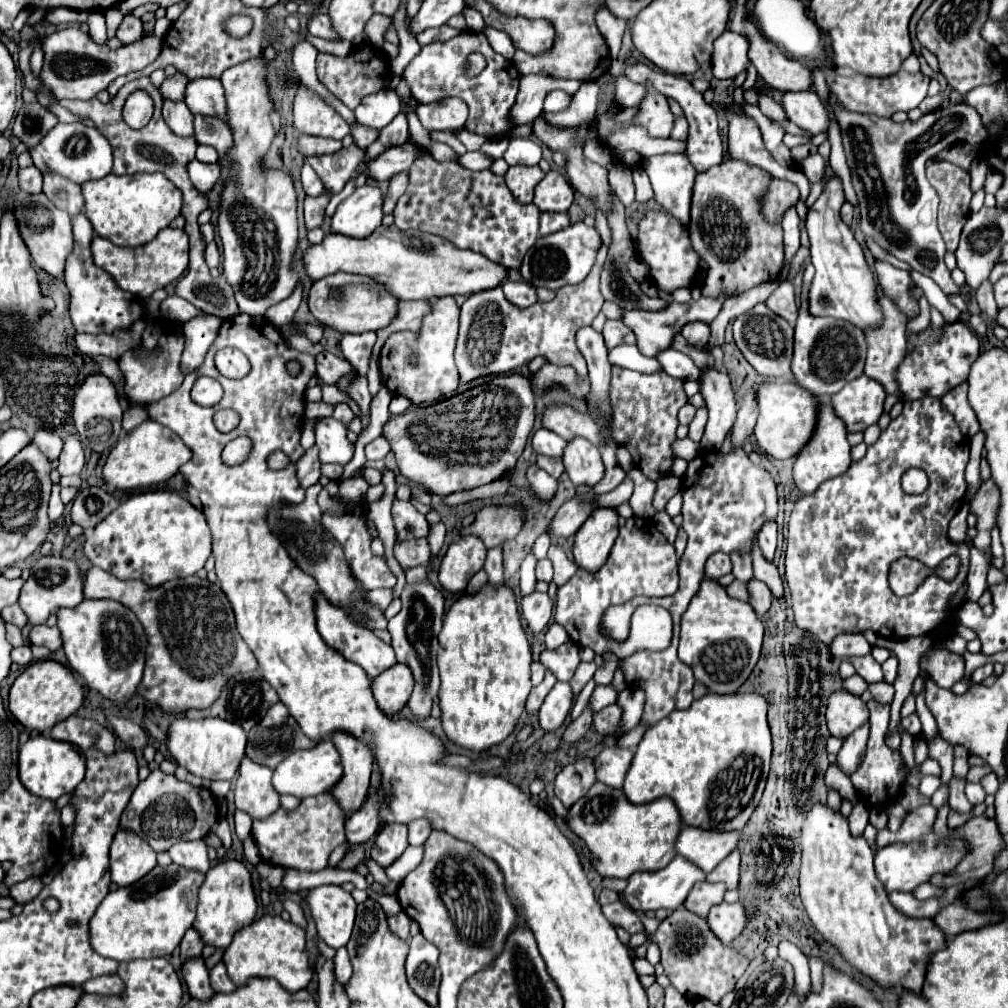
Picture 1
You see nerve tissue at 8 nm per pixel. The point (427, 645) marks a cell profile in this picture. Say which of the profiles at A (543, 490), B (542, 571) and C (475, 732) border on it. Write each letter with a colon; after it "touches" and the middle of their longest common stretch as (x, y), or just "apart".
A: apart
B: apart
C: touches (436, 655)

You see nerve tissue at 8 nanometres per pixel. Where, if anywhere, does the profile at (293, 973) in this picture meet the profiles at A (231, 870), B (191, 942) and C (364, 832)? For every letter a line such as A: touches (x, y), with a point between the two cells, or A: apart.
A: touches (236, 930)
B: apart
C: apart

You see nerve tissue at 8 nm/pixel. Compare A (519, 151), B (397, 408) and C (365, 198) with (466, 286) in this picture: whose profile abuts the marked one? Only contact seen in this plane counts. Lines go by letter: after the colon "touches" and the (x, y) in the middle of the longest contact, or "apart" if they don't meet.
A: apart
B: apart
C: touches (355, 238)

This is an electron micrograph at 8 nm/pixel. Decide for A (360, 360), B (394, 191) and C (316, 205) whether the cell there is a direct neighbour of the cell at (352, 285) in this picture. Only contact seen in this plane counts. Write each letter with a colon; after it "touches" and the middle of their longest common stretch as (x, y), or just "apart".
A: touches (360, 332)
B: apart
C: apart

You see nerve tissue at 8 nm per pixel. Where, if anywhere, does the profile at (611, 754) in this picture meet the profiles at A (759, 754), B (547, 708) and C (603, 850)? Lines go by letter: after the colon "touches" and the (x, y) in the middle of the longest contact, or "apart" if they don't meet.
A: touches (629, 768)
B: apart
C: touches (609, 784)

